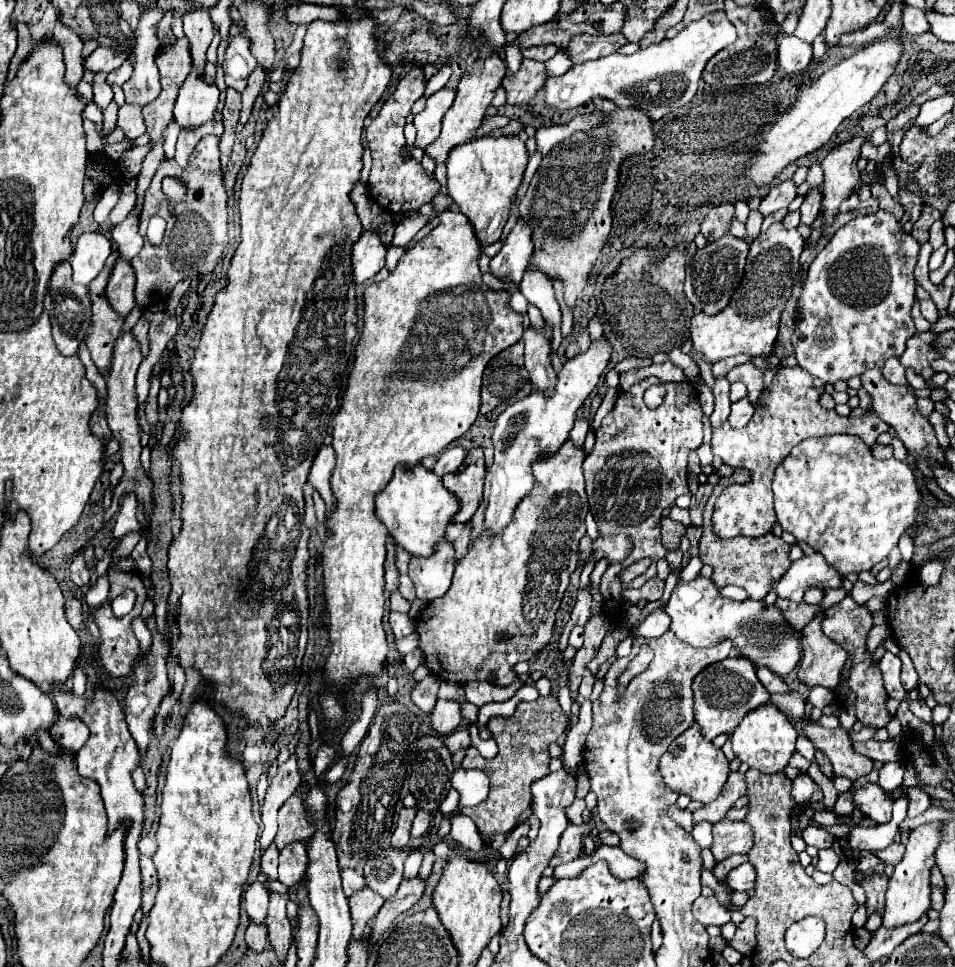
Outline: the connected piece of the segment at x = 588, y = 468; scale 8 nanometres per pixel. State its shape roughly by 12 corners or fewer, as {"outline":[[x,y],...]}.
{"outline":[[657,377],[619,393],[583,463],[601,535],[635,541],[601,581],[667,555],[661,511],[687,493],[687,455],[703,441],[697,389]]}

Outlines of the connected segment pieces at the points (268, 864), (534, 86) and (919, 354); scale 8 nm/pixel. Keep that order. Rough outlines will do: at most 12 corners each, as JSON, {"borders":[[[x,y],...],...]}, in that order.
{"borders":[[[275,843],[265,849],[261,869],[277,879],[279,849]],[[523,59],[507,73],[509,105],[527,103],[545,79],[541,61]],[[915,333],[899,359],[903,367],[919,373],[939,359],[929,347],[937,335]]]}

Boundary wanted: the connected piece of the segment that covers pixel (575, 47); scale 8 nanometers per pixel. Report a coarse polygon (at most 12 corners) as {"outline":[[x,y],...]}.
{"outline":[[577,35],[567,47],[573,63],[615,53],[623,35]]}

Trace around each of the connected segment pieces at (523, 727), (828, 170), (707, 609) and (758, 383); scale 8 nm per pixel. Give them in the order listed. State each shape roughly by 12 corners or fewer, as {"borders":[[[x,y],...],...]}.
{"borders":[[[549,693],[487,727],[495,759],[467,749],[489,799],[461,809],[479,833],[505,833],[549,773],[567,715]],[[855,135],[821,161],[823,229],[859,183],[865,137]],[[679,581],[665,613],[693,647],[729,639],[755,667],[789,675],[801,657],[775,603]],[[755,363],[733,367],[731,383],[747,385],[749,401],[755,403],[763,391],[763,371]]]}

